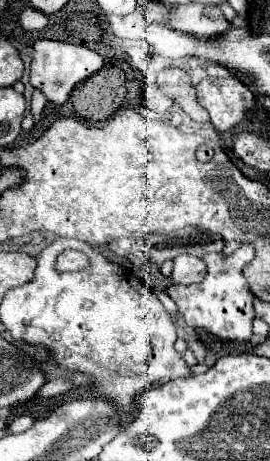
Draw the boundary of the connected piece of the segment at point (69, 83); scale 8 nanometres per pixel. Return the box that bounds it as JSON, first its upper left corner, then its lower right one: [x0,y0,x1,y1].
[31,40,103,104]

